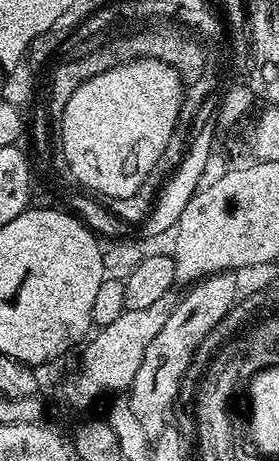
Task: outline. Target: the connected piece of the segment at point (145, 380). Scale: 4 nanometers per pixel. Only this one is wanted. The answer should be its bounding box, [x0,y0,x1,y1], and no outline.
[127,271,239,439]

